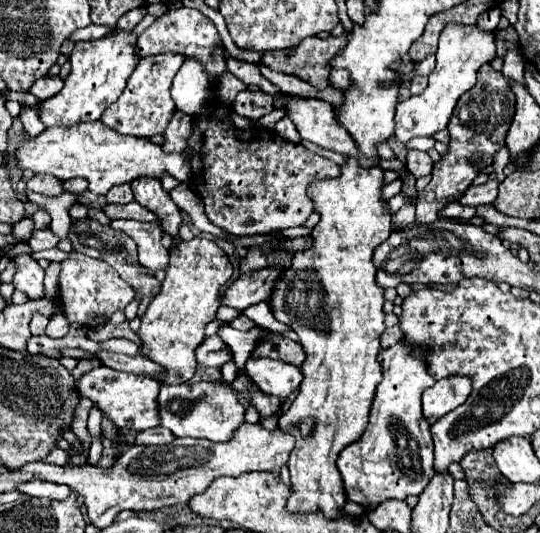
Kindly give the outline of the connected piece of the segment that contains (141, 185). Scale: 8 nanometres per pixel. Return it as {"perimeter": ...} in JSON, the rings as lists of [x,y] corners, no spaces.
{"perimeter":[[[139,178],[131,184],[131,188],[135,194],[135,200],[157,216],[157,220],[163,226],[163,232],[173,238],[173,246],[175,246],[175,242],[179,240],[181,214],[175,202],[171,200],[171,196],[163,190],[161,182],[153,178]]]}

